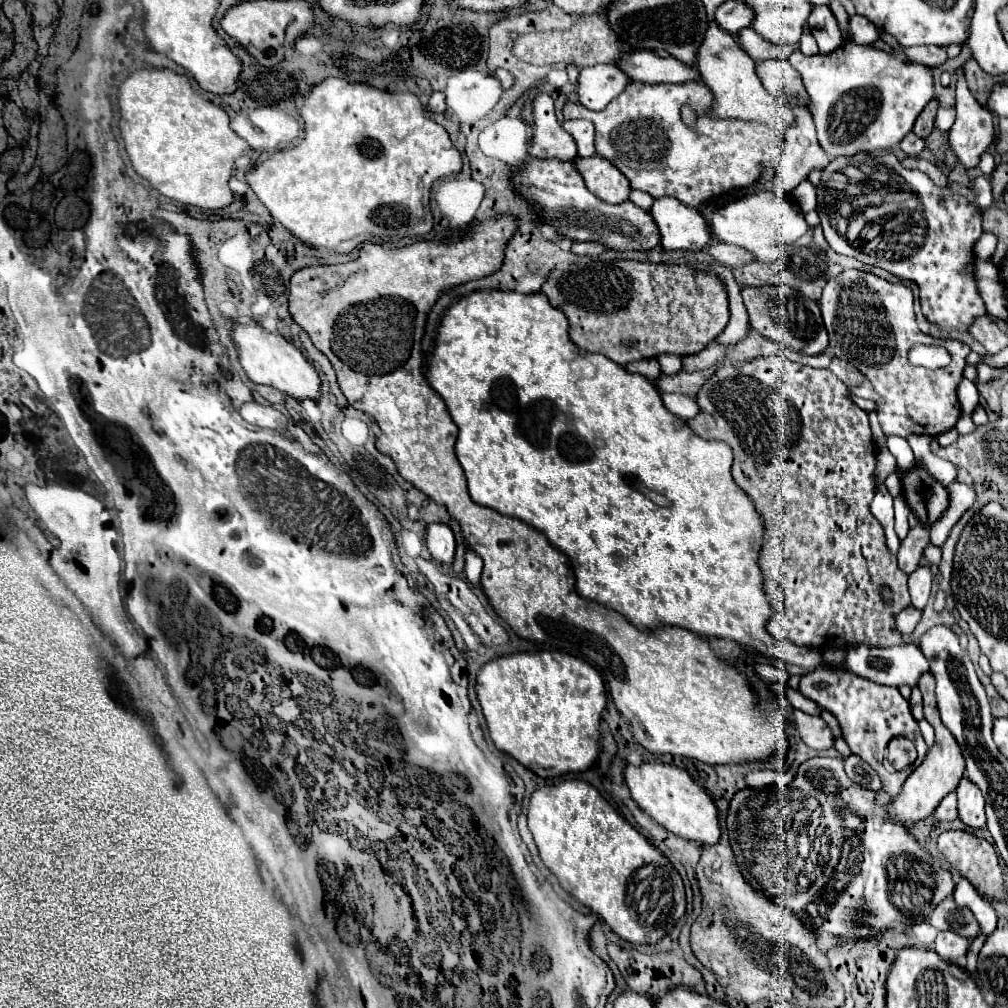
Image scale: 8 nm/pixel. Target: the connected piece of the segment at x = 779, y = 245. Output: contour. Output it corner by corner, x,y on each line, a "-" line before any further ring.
773,192
743,196
725,206
715,208
715,212
709,216
709,226
715,240
725,244
735,244
751,252
753,258
763,264
773,264
781,260
783,250
807,232
807,222
803,218
803,212
795,208
793,198
777,196

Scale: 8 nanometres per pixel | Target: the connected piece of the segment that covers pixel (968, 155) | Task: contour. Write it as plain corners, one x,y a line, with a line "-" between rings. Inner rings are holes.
961,68
956,72
956,81
956,120
949,132
949,140
959,164
975,168
977,158
995,140
993,116
969,94

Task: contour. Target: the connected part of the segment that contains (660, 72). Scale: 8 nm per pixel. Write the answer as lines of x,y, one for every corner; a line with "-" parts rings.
629,52
623,54
615,62
631,80
643,84
665,84
675,82
681,84
685,80
697,78
697,70
693,66
685,66
675,58
659,58
655,52

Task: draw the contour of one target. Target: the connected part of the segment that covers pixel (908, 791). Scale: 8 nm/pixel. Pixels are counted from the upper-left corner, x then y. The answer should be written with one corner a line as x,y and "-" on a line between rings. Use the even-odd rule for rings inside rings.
925,674
919,680
919,690
923,694
925,720
929,724
933,724
933,728
935,728
935,744
933,744
933,748
929,748
925,760
909,774
899,796
895,796
889,804
889,812
903,826
917,824
917,822
925,820
929,814
933,814
933,810
939,806
943,796
947,796
951,790
957,788
957,782
963,778
963,772
965,772
965,760
961,758
961,748
957,746
957,740
953,738
953,734
949,734
949,730
943,726
943,722
939,718
939,710
935,704
935,678
931,674

